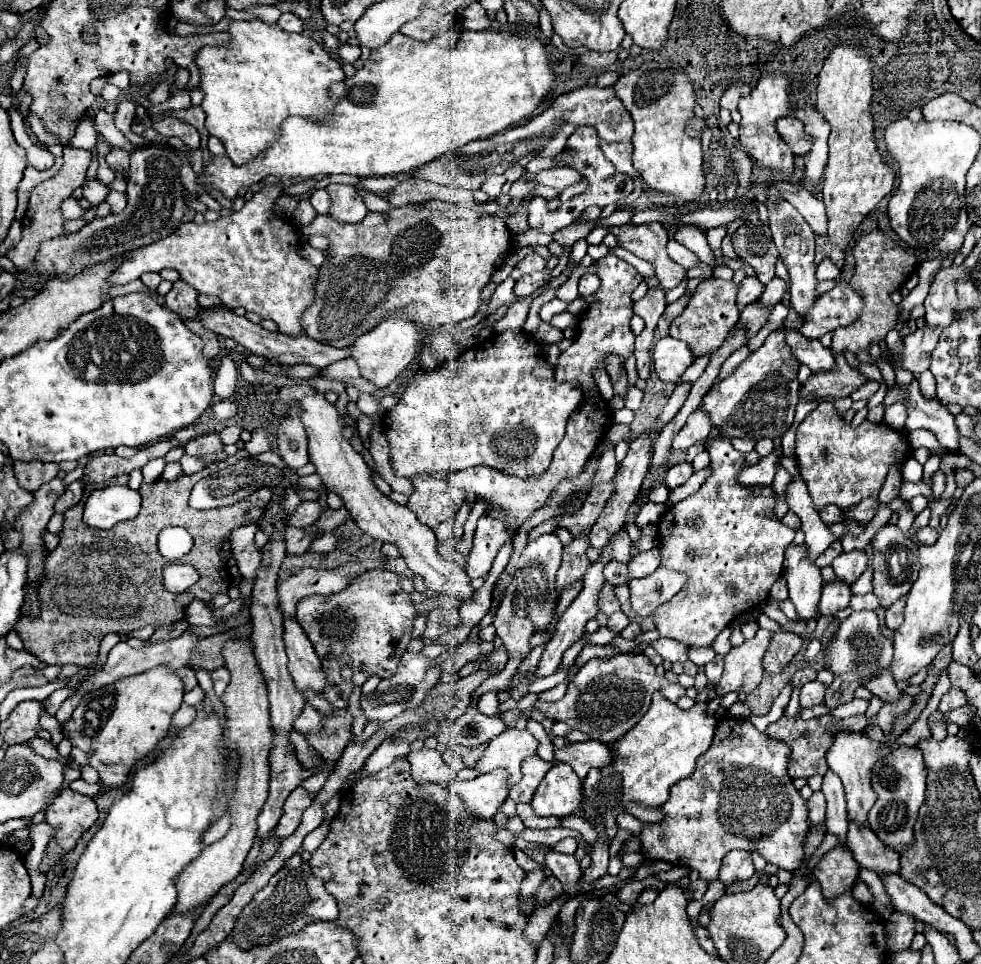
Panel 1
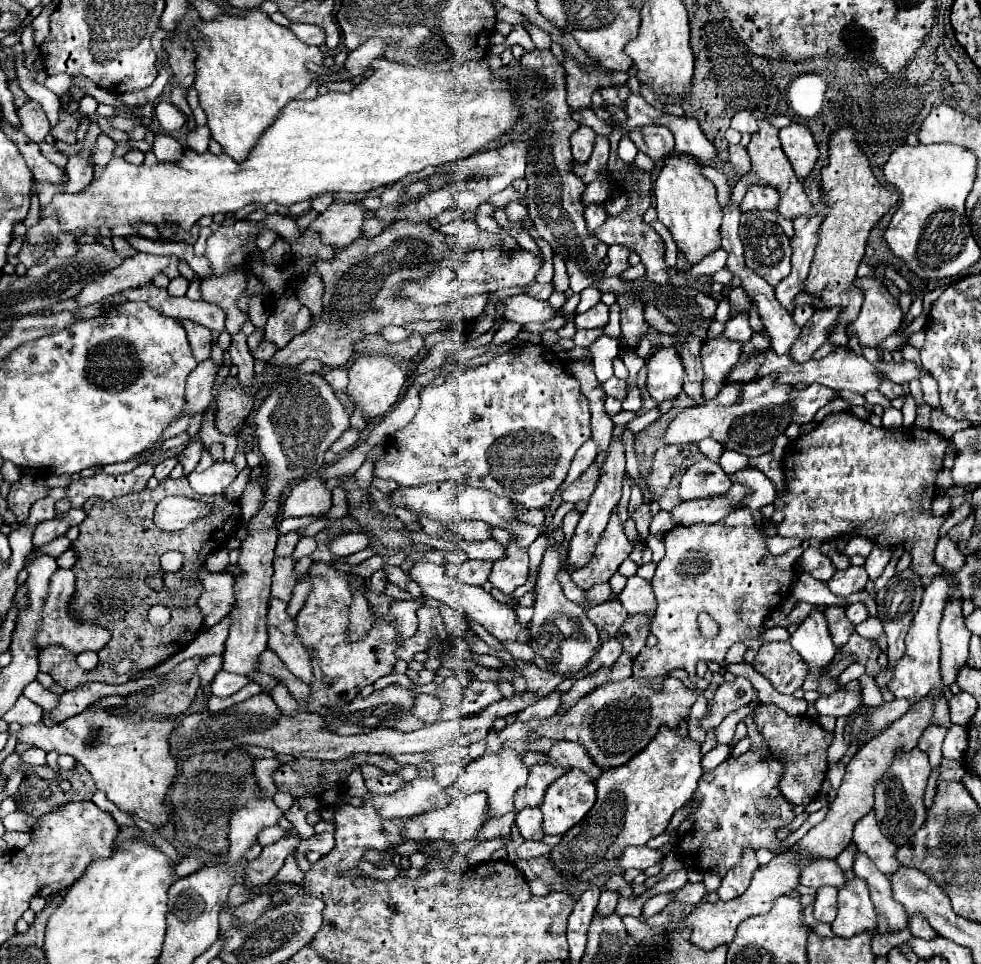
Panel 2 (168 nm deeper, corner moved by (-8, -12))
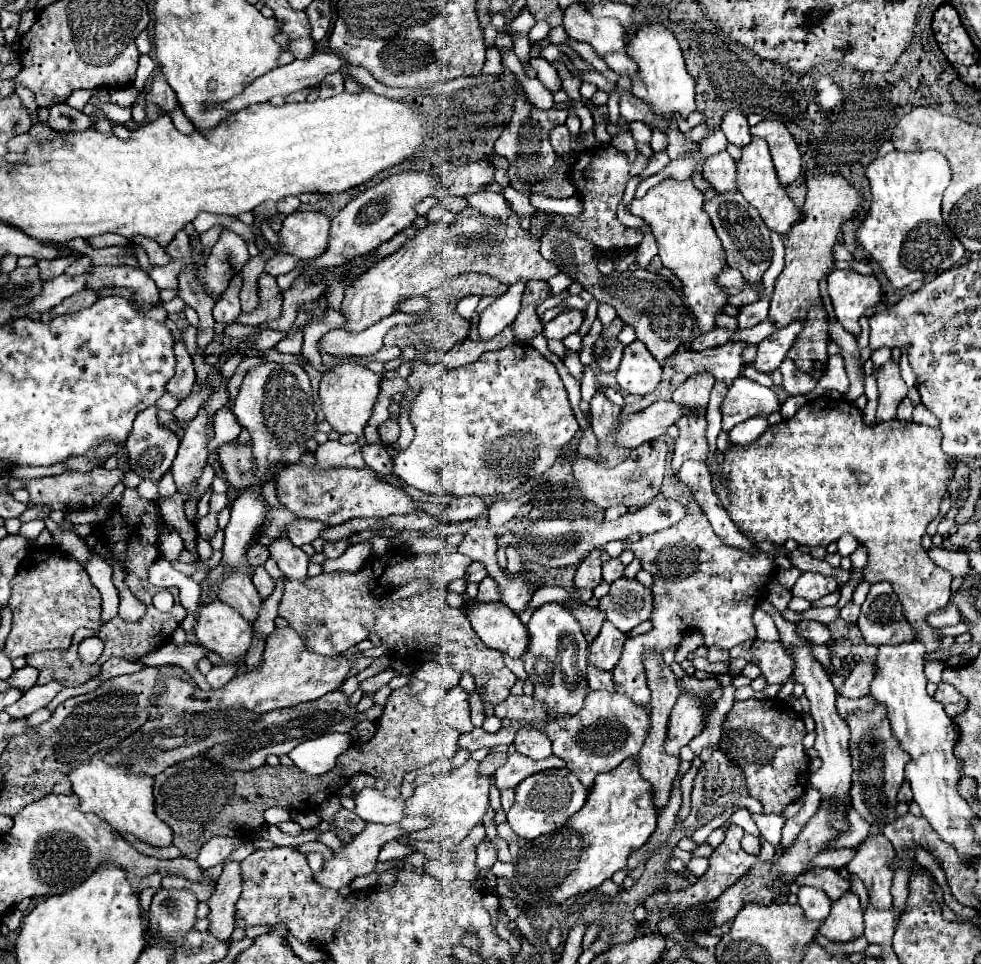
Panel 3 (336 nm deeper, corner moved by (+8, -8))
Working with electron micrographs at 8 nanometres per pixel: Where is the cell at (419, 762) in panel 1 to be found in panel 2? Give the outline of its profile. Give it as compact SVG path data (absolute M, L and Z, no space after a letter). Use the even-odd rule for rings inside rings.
M416 777L408 781L400 791L392 793L386 805L382 795L374 799L374 805L378 813L386 819L414 817L444 807L450 801L448 795L444 795L444 791L446 789L434 777Z

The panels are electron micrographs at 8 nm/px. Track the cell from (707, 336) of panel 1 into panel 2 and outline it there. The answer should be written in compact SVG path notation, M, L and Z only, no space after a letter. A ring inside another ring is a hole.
M722 333L704 341L700 349L700 363L704 369L704 397L714 399L722 389L722 381L734 367L740 355L740 341L726 339Z

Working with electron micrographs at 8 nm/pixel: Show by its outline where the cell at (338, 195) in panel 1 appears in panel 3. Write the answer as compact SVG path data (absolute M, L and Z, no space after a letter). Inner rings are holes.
M292 213L278 231L278 251L298 259L312 259L324 253L328 245L330 219L324 213Z

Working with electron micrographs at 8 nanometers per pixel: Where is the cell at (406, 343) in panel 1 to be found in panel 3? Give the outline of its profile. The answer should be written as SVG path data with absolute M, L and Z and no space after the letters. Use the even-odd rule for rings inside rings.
M338 365L332 371L324 373L322 381L320 381L320 407L324 411L326 421L332 425L332 429L336 433L354 433L358 437L362 437L364 433L364 425L368 423L370 415L372 415L372 407L376 403L376 397L380 393L380 375L372 373L368 367L364 365Z

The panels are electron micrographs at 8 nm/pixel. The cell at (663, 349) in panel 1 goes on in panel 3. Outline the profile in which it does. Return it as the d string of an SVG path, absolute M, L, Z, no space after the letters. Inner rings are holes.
M632 341L624 349L624 357L616 371L616 379L626 393L640 397L652 393L660 383L660 375L660 363L656 363L656 359L650 355L642 341Z

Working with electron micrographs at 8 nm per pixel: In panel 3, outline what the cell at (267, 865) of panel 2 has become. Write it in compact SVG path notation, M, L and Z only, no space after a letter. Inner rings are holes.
M226 863L224 871L216 883L216 891L208 899L210 913L208 913L208 933L220 939L222 943L232 943L232 931L234 931L234 907L236 899L242 891L242 873L240 863Z

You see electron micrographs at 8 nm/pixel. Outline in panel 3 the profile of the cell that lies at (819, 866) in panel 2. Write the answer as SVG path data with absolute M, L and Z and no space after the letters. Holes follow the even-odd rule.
M834 869L808 871L808 873L800 875L800 879L796 879L796 883L822 889L831 901L836 901L850 889L850 883L846 879L842 879Z

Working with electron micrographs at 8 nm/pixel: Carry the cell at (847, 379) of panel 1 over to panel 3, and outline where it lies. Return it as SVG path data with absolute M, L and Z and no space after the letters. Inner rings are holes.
M746 377L734 379L732 387L728 389L728 395L724 397L724 403L720 407L722 411L722 429L730 431L734 425L754 417L754 415L770 415L772 411L778 411L780 403L772 389L762 387Z

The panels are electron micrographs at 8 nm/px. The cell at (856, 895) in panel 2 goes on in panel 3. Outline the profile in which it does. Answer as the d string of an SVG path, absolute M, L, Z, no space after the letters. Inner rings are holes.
M848 891L838 901L832 903L830 915L820 925L820 935L834 943L848 943L862 935L864 923L862 923L862 909L858 895Z

